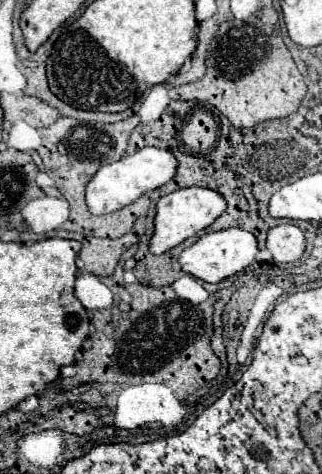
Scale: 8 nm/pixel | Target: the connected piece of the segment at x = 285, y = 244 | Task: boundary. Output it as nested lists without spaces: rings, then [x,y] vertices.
[[[290,222],[278,224],[268,232],[266,248],[270,250],[276,264],[294,262],[304,254],[304,248],[306,248],[304,234],[298,226],[290,224]]]

